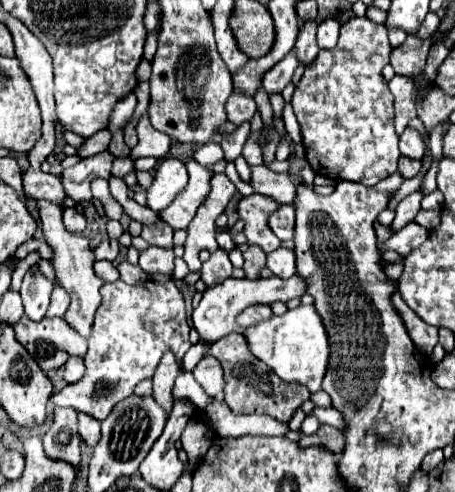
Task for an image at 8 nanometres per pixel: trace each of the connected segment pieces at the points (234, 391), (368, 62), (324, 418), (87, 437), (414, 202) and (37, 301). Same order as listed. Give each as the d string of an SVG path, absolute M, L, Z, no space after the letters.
M231 333L219 341L213 343L209 353L221 363L223 367L223 379L225 379L225 403L233 413L263 413L269 417L275 417L277 421L291 421L293 413L303 405L303 401L309 399L307 387L299 383L287 383L279 379L263 361L255 359L243 335Z
M353 17L341 25L339 43L329 51L319 51L315 63L305 69L291 105L301 125L305 159L317 175L371 187L397 171L401 153L393 127L393 95L381 75L389 55L385 25Z
M315 407L315 409L313 409L313 415L315 415L321 423L329 423L329 425L335 425L335 427L337 427L337 417L339 417L339 413L335 413L335 409Z
M79 413L79 435L89 447L95 447L99 443L99 437L101 437L99 421L91 419L91 415Z
M415 191L415 193L411 193L411 195L407 195L399 205L397 205L397 209L395 209L395 221L393 221L393 231L399 231L401 227L405 227L417 213L419 213L419 209L421 209L421 199L423 199L425 195L419 195L419 191Z
M27 271L19 289L25 315L31 317L33 321L41 321L51 303L51 291L53 291L53 281L49 281L43 273Z

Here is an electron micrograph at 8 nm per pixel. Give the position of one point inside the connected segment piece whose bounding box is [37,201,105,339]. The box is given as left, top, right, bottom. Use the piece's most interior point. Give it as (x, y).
(73, 258)

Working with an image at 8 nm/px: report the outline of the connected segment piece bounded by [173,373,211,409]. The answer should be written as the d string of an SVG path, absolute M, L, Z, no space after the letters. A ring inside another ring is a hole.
M179 373L179 377L175 379L173 399L181 399L181 397L191 399L197 409L207 407L211 401L211 397L203 391L203 387L195 381L195 377L191 373Z

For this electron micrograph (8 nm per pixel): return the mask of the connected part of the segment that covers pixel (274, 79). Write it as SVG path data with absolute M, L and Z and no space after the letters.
M289 53L285 59L281 59L273 69L269 69L265 73L265 79L263 79L263 87L267 91L267 95L275 95L275 93L281 93L287 83L291 81L295 69L297 69L299 61L293 53Z

